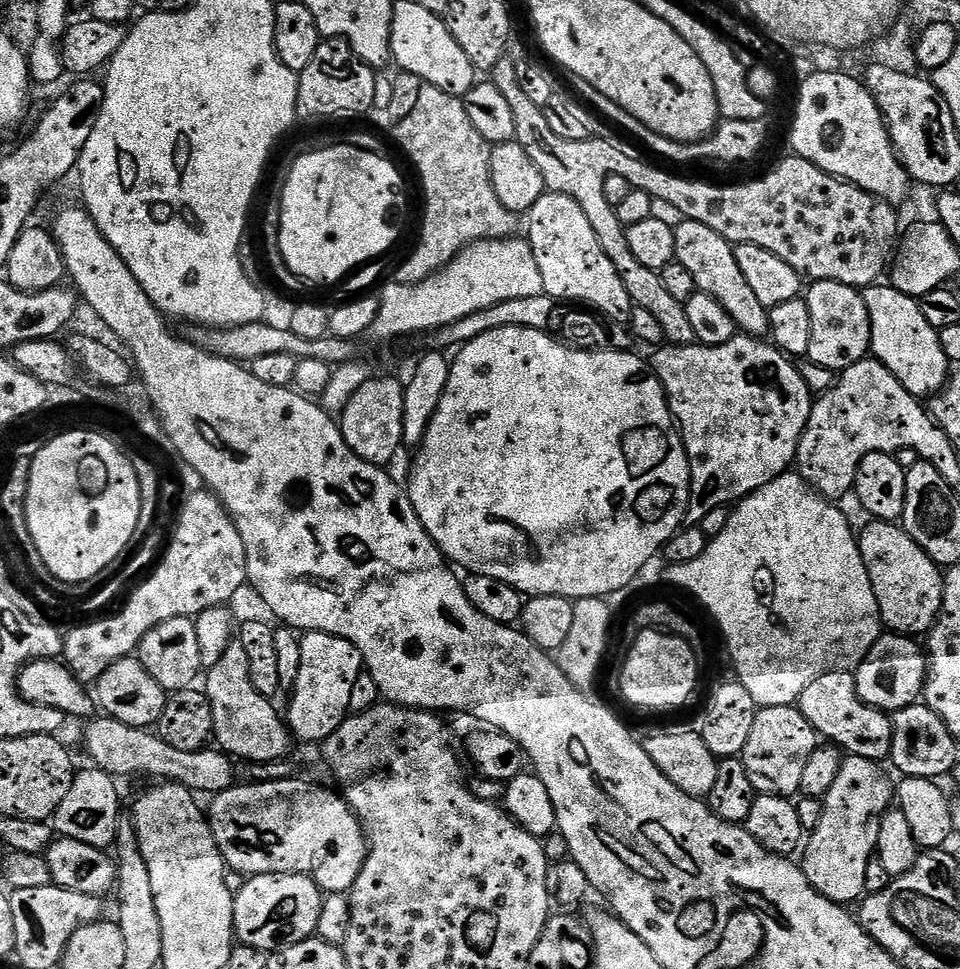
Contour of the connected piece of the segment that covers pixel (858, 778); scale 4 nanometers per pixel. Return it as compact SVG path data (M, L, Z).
M845 755L842 766L838 770L838 778L834 778L834 786L822 798L824 813L818 826L811 829L802 848L802 867L810 886L818 890L835 904L851 905L851 900L859 901L865 895L866 866L870 866L870 858L877 855L879 849L880 817L889 811L894 804L894 780L883 772L881 765L874 760Z

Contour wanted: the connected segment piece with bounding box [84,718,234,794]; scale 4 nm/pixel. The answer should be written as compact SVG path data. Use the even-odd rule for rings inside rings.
M111 718L93 719L84 732L84 748L93 765L101 768L113 778L120 776L160 776L161 781L181 784L193 794L208 792L215 794L233 787L232 764L223 751L209 746L200 752L190 750L174 750L155 731L147 728L135 728L126 722L118 722Z

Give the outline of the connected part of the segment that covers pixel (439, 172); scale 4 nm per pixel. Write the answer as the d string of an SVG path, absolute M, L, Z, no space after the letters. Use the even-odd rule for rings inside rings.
M424 84L418 97L418 102L415 103L414 110L411 111L409 117L399 121L395 128L396 140L400 143L401 150L412 159L412 164L416 167L417 174L420 175L420 184L424 187L424 225L420 228L420 241L417 242L416 249L412 252L412 257L397 270L396 276L394 276L395 283L417 284L426 278L430 278L438 270L442 270L447 266L467 244L473 244L479 240L506 240L517 235L517 213L506 210L506 206L502 206L502 202L498 202L498 194L494 194L494 182L490 178L490 154L492 153L493 145L488 144L486 138L482 138L482 134L478 134L478 130L474 130L474 122L470 122L470 114L466 114L466 106L461 97L451 96L449 92L433 84Z

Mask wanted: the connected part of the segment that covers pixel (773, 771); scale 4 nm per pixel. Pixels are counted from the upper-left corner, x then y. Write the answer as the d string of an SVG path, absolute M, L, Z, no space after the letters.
M786 704L761 707L754 718L750 738L746 738L742 753L746 774L750 774L750 782L754 782L757 793L795 797L800 792L806 762L810 762L810 754L814 754L817 746L816 731L810 726L810 722L806 722L799 707Z

